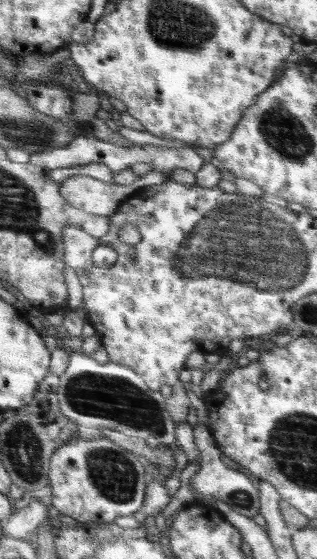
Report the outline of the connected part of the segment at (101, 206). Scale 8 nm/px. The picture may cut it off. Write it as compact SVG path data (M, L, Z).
M154 170L147 175L138 177L129 185L106 183L88 176L74 176L60 182L61 195L68 204L84 212L109 216L136 191L151 185L164 183L166 176L163 172Z

